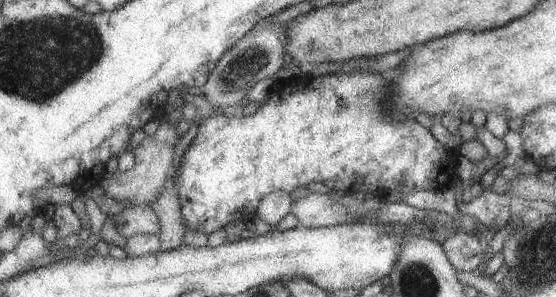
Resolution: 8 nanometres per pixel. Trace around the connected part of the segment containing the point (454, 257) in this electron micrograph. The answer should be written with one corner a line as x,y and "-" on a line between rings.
460,231
447,238
442,246
449,262
458,271
478,272
478,267
485,257
478,237

